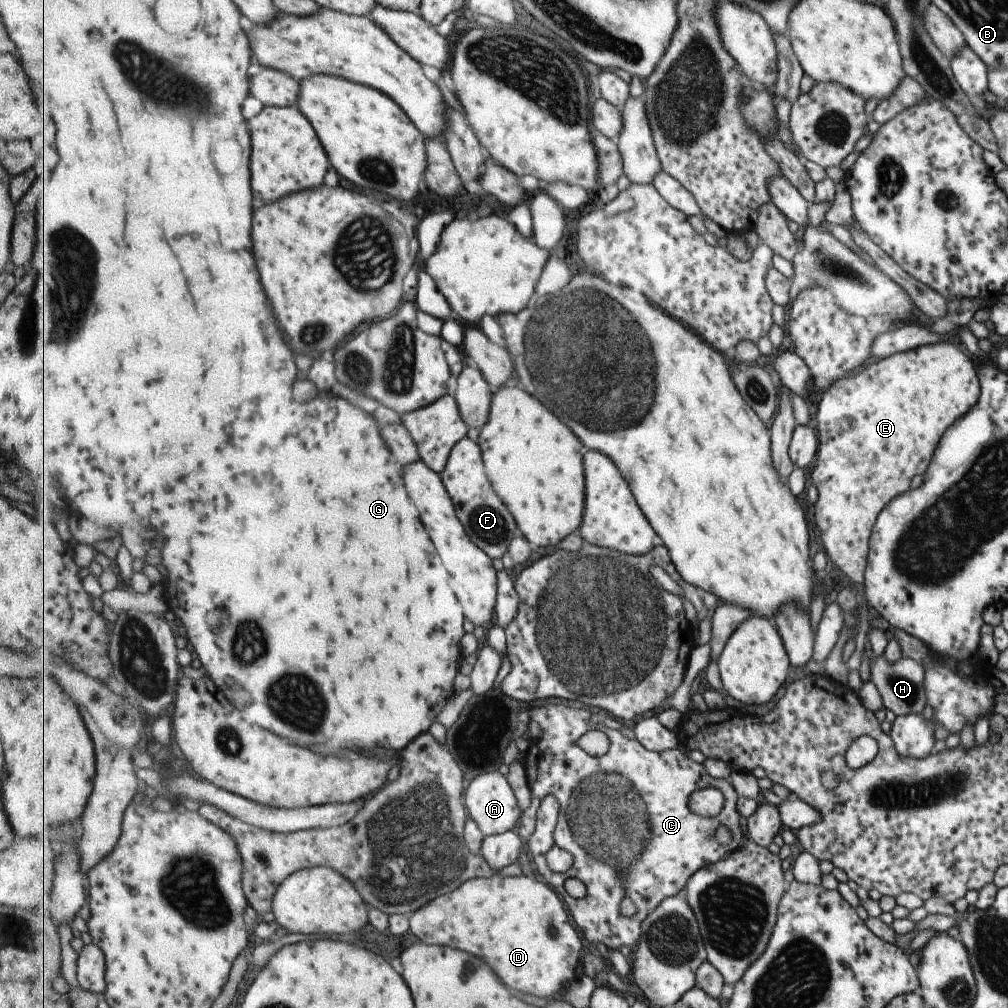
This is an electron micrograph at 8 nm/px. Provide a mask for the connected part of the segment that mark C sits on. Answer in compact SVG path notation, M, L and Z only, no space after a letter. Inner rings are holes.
M549 704L549 706L535 706L528 712L530 720L534 720L543 730L541 737L531 741L530 747L525 753L525 764L531 790L532 804L525 810L519 826L520 838L527 841L535 834L537 826L537 810L549 794L553 794L559 800L559 821L554 833L554 842L560 848L571 852L574 857L573 868L565 874L553 872L547 864L539 864L539 872L547 880L550 886L564 898L569 912L575 921L576 927L584 940L590 944L602 943L613 950L619 950L621 946L634 949L640 937L641 928L645 918L659 908L670 897L681 895L688 885L689 880L699 870L707 866L717 864L723 858L729 858L737 850L745 846L743 838L748 835L745 828L745 820L737 812L739 792L735 790L729 778L713 778L703 764L697 764L689 756L685 756L678 749L665 752L648 750L635 737L627 738L619 730L607 728L599 723L595 729L605 732L610 738L610 751L604 756L590 756L581 749L579 740L593 730L591 729L591 713L585 708L573 708L567 704ZM703 788L715 788L723 794L724 805L713 818L705 818L694 814L689 808L689 796ZM721 826L727 826L732 832L732 840L729 844L717 842L715 834ZM617 874L629 874L629 881L621 882ZM576 878L586 887L586 896L581 900L575 900L567 894L563 887L565 880ZM625 897L629 897L635 904L637 912L630 918L623 916L621 910L625 910Z

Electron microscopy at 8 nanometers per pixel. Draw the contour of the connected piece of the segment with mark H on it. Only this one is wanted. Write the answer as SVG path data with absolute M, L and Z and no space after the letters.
M869 654L867 662L869 662L870 682L877 689L885 709L890 710L895 716L921 713L923 707L926 706L921 663L911 660L911 658L899 657L893 664L893 662L887 662L883 658L883 654L879 654L879 656Z

